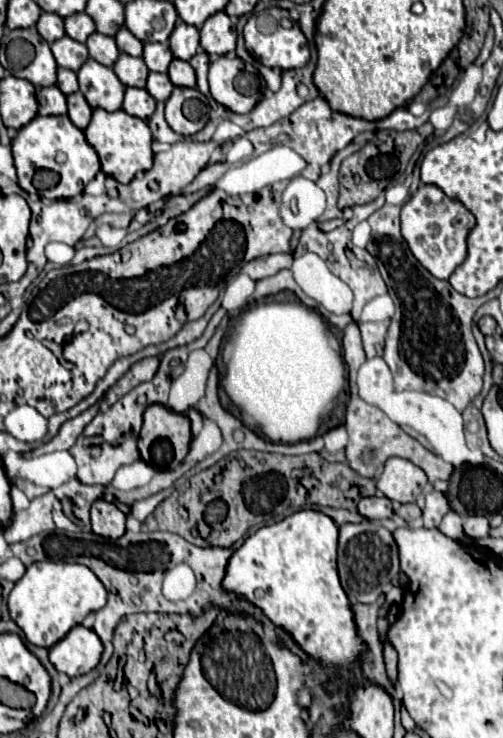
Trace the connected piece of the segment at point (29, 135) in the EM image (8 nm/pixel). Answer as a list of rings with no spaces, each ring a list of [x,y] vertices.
[[[36,115],[28,125],[24,125],[18,131],[18,137],[12,141],[12,155],[14,155],[14,167],[18,171],[18,185],[26,187],[28,179],[38,169],[50,169],[60,175],[60,183],[50,189],[42,191],[42,197],[50,199],[72,199],[80,195],[88,181],[94,179],[94,175],[100,171],[100,161],[92,145],[88,145],[84,131],[72,125],[68,115],[60,117],[42,117]]]

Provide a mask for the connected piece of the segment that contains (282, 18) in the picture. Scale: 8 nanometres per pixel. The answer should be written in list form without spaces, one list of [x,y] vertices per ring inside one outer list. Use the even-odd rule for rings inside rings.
[[[266,9],[264,13],[254,13],[246,27],[244,27],[244,41],[246,41],[246,49],[266,67],[278,67],[282,71],[288,71],[288,69],[300,69],[308,63],[310,59],[310,47],[308,47],[308,41],[302,33],[302,29],[298,27],[296,21],[290,19],[288,11],[284,9]],[[268,17],[274,21],[270,27],[272,29],[266,29],[266,23],[268,23]]]

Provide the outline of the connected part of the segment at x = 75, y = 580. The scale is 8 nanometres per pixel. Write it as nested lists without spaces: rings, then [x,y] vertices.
[[[54,561],[32,563],[26,569],[24,577],[16,581],[8,597],[10,617],[14,617],[16,625],[24,631],[26,639],[32,645],[44,649],[52,649],[58,641],[66,637],[66,633],[72,627],[80,625],[88,613],[94,613],[104,605],[106,605],[106,589],[88,567],[76,563],[54,563]]]

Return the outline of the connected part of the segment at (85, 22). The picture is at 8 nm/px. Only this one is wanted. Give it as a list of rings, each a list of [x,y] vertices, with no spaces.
[[[86,13],[70,15],[64,21],[66,21],[66,35],[80,41],[80,43],[86,43],[86,39],[96,31],[94,21]]]

